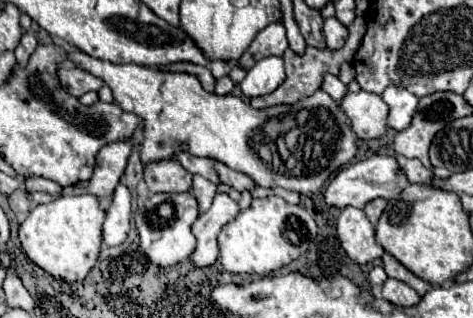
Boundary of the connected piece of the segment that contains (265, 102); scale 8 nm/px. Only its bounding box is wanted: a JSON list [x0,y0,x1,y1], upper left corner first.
[249,17,367,109]

